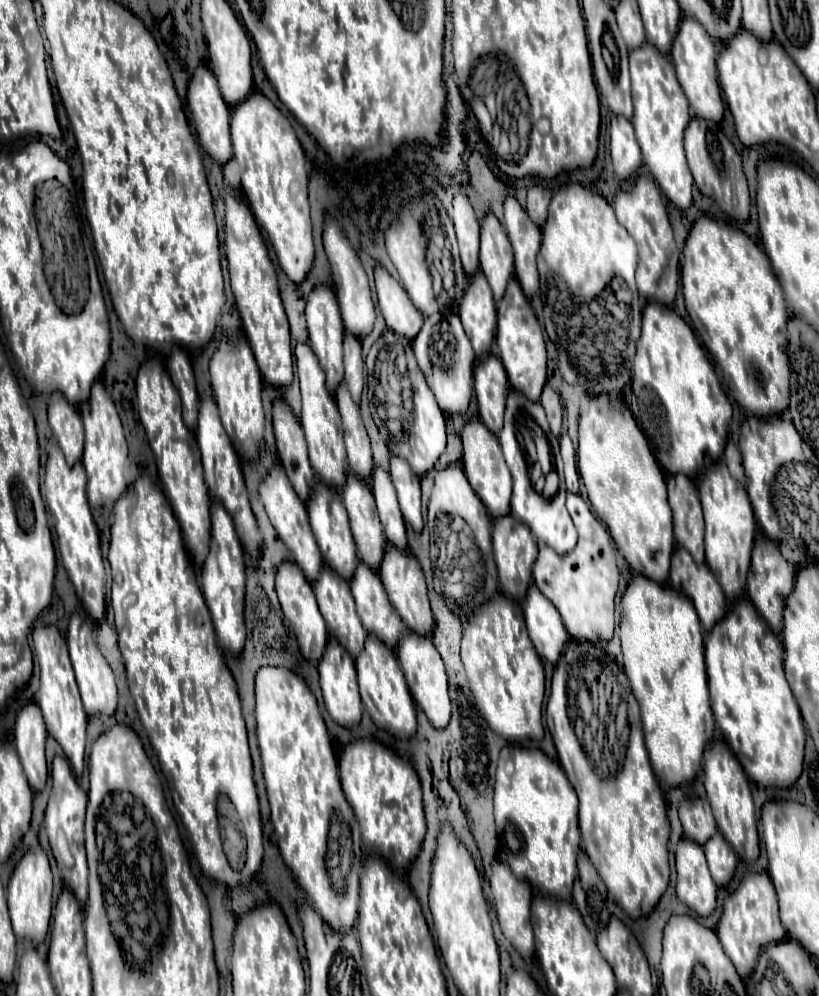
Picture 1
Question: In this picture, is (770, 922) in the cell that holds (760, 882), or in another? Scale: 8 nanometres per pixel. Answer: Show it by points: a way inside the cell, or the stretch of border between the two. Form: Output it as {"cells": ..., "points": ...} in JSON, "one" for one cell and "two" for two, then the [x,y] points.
{"cells":"one","points":[[768,912]]}

